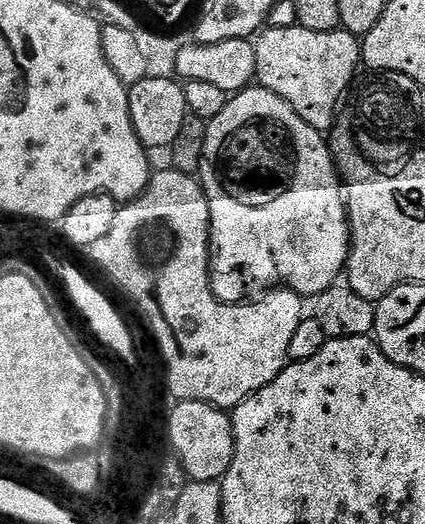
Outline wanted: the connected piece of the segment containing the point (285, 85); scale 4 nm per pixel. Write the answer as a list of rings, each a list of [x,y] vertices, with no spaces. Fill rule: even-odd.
[[[298,26],[291,29],[269,27],[255,39],[256,82],[283,97],[307,125],[328,133],[338,122],[337,106],[343,103],[354,79],[358,78],[361,44],[358,36],[344,29],[315,33]]]

